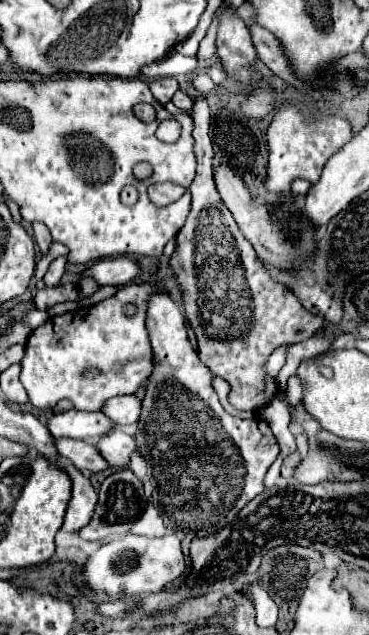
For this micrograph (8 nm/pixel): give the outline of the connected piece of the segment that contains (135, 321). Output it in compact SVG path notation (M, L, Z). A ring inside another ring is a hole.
M128 284L96 306L78 308L62 316L50 316L42 326L32 330L26 342L26 354L20 362L20 382L24 384L30 402L36 408L46 410L56 406L58 400L70 398L76 410L98 412L108 398L134 394L148 378L148 372L152 372L152 352L144 320L146 300L156 290L162 288L154 284ZM126 304L136 304L134 316L124 312ZM90 366L100 368L100 376L94 380L86 380L82 376L82 372Z

